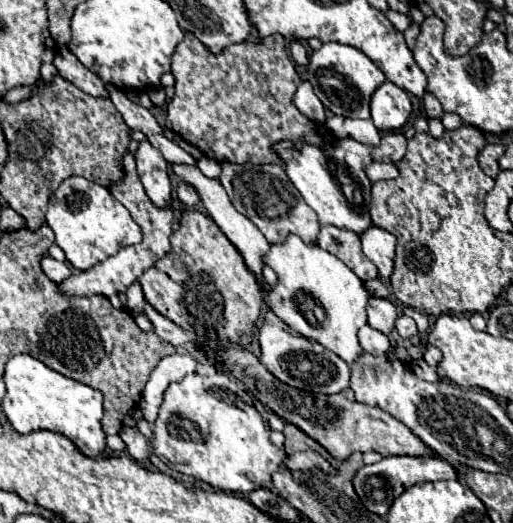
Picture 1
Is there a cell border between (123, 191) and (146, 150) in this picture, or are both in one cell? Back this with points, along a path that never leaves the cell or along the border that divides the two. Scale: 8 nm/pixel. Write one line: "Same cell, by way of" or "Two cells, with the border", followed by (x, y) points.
Two cells, with the border (134, 155), (137, 174), (151, 202), (158, 207), (165, 207), (171, 202)

